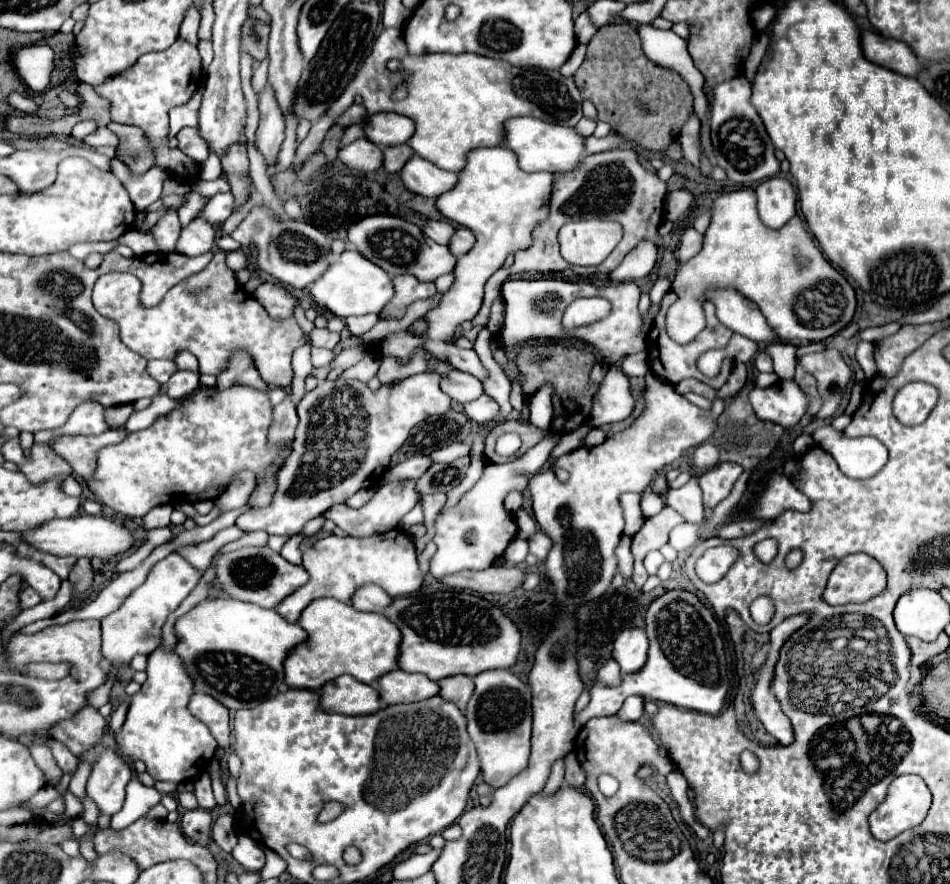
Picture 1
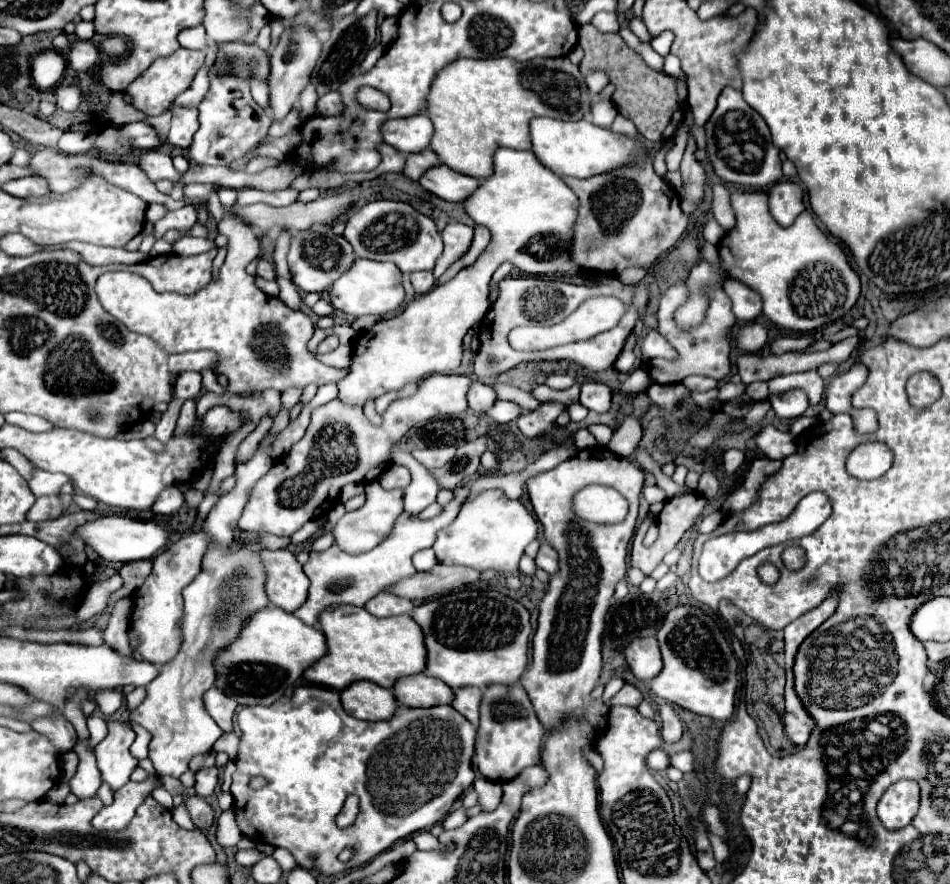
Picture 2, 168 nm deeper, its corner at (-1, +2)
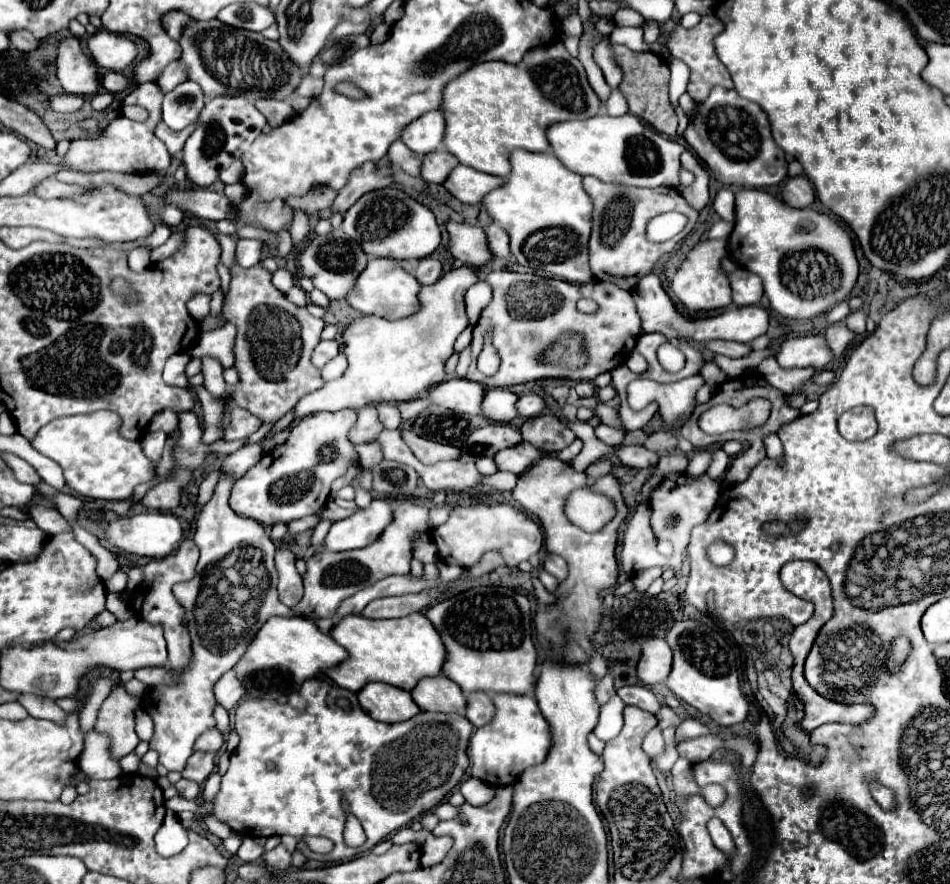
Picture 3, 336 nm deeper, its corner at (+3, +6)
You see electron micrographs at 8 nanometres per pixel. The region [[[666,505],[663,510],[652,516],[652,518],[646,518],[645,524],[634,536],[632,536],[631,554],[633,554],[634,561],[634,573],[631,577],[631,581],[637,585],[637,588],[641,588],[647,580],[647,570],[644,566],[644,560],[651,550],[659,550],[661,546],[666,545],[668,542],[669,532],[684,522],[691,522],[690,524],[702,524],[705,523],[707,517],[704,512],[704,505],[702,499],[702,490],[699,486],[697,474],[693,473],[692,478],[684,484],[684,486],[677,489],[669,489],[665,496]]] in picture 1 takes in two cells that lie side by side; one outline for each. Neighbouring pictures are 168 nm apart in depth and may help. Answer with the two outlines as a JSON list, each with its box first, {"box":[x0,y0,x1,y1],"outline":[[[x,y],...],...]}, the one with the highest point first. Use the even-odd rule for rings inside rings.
[{"box":[665,473,707,524],"outline":[[[693,473],[692,478],[677,489],[669,489],[665,496],[666,506],[673,508],[685,517],[690,524],[705,523],[707,517],[704,512],[702,490],[699,486],[697,474]]]},{"box":[630,505,686,588],"outline":[[[665,505],[659,514],[652,516],[652,518],[646,518],[641,530],[632,536],[631,554],[635,560],[635,571],[630,580],[637,585],[637,588],[641,588],[647,580],[644,560],[648,552],[659,550],[661,546],[666,545],[669,532],[684,522],[686,522],[684,516]]]}]

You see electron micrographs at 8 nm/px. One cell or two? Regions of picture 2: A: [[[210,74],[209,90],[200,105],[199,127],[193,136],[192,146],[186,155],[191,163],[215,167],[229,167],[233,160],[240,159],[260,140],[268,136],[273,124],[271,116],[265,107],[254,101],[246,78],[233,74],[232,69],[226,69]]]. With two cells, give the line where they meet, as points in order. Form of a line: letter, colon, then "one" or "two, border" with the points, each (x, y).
A: one

